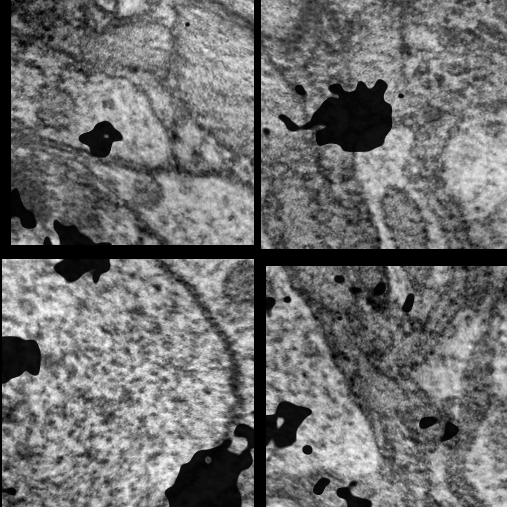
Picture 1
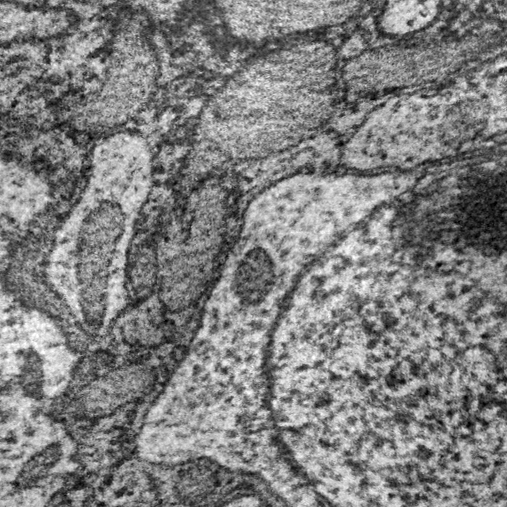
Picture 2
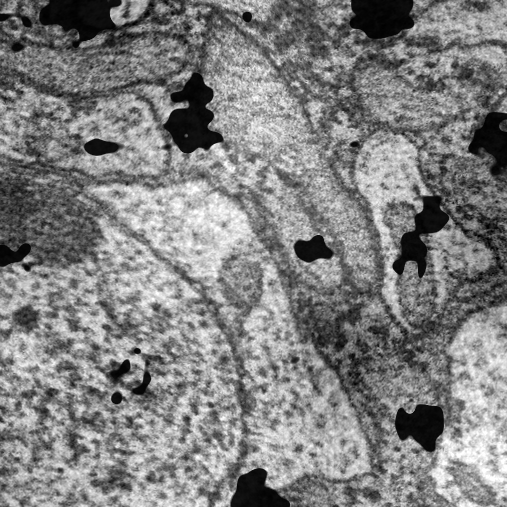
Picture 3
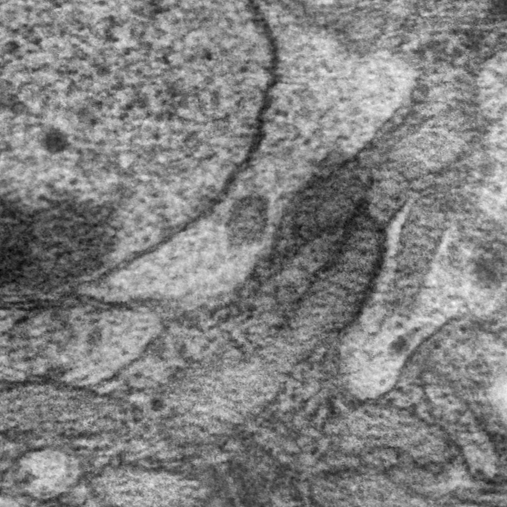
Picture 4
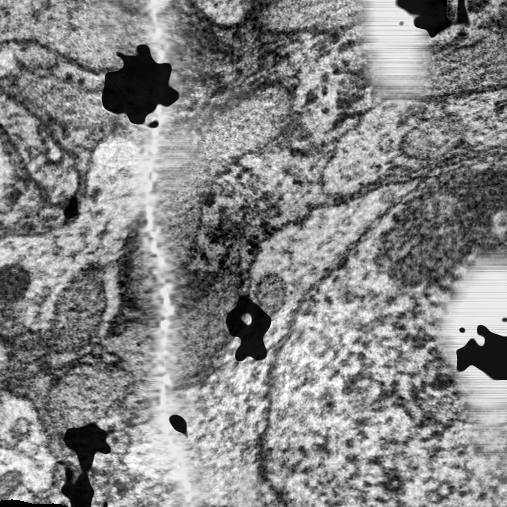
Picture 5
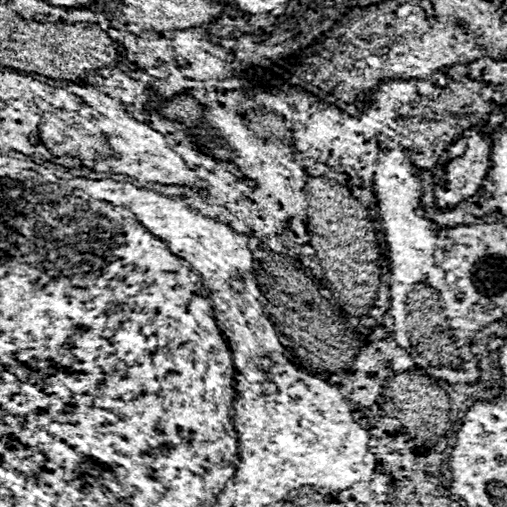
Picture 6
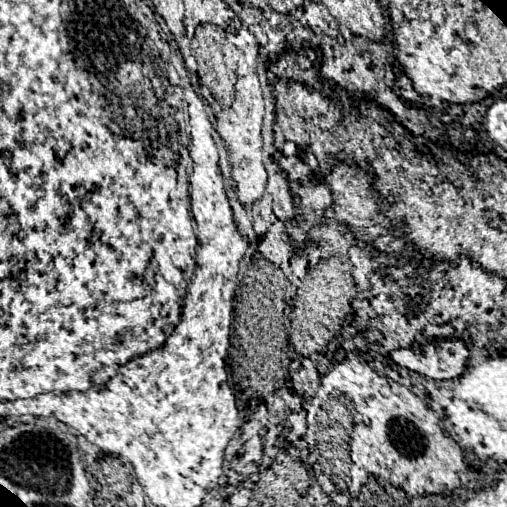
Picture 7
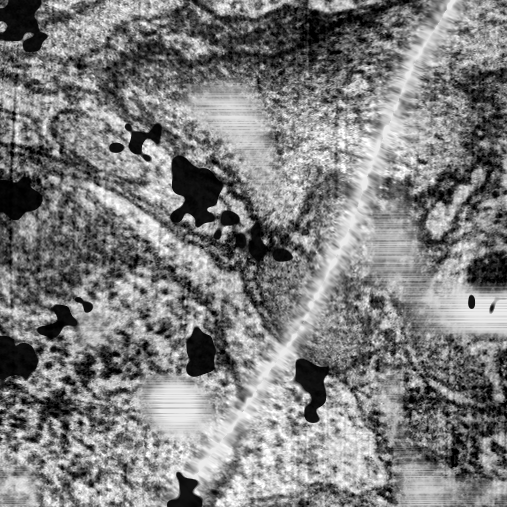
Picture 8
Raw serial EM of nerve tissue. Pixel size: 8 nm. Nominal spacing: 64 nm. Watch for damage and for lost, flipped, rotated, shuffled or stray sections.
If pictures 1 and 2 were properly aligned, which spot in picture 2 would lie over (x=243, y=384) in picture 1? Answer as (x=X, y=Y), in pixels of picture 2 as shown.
(x=262, y=384)

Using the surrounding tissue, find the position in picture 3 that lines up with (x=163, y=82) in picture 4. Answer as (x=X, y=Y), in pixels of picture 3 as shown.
(x=136, y=404)

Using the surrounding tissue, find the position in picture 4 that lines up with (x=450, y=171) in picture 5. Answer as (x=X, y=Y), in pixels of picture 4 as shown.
(x=36, y=292)

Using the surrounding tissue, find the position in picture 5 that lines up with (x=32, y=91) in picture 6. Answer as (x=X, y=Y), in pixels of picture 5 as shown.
(x=463, y=105)

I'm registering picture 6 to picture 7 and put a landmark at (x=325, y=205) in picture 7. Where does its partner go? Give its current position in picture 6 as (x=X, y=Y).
(x=269, y=165)

